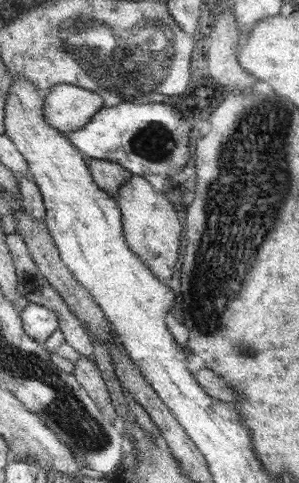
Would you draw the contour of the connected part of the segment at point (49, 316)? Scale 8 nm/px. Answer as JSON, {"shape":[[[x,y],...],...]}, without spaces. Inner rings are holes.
{"shape":[[[28,302],[21,311],[21,317],[29,336],[41,345],[59,328],[58,314],[38,303]]]}

